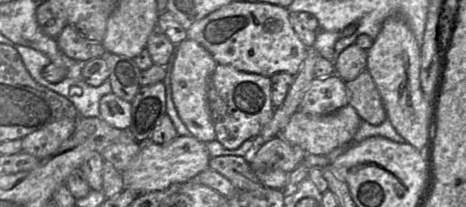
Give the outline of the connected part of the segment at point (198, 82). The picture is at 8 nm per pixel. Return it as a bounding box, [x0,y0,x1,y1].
[170,38,218,143]

